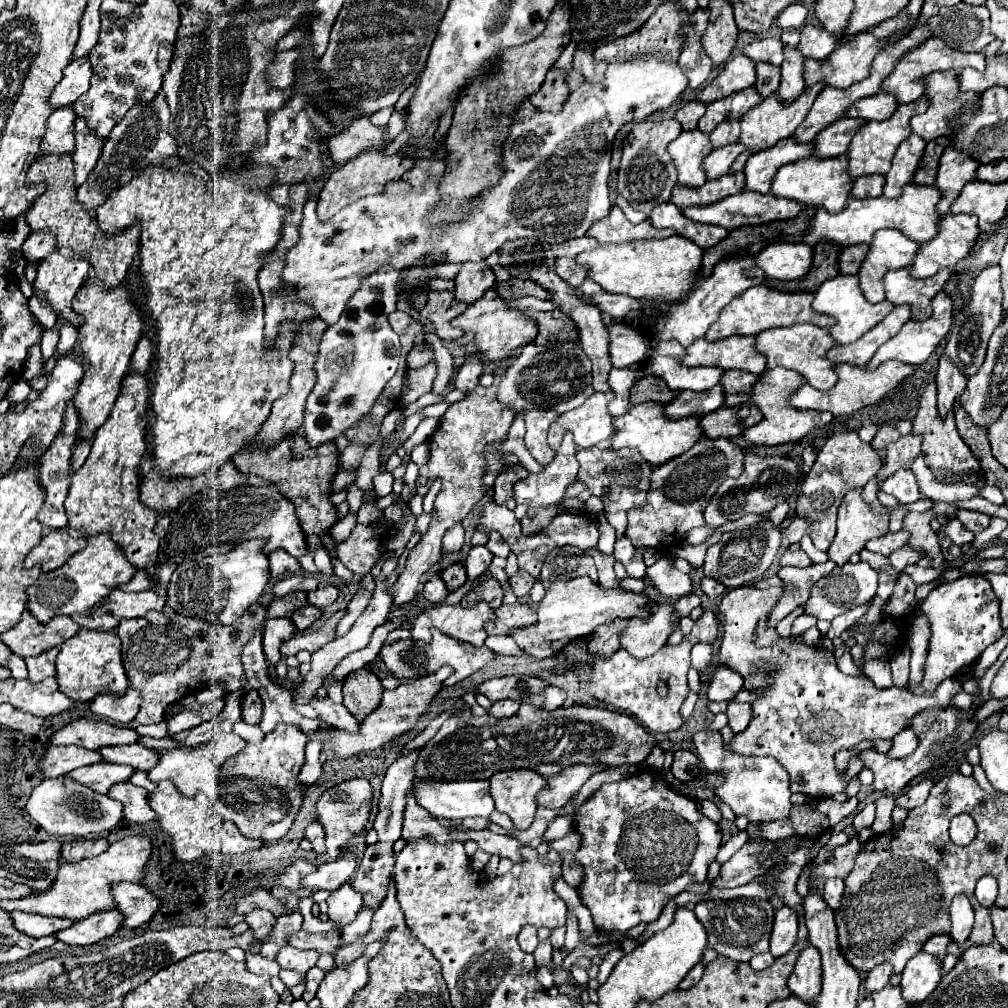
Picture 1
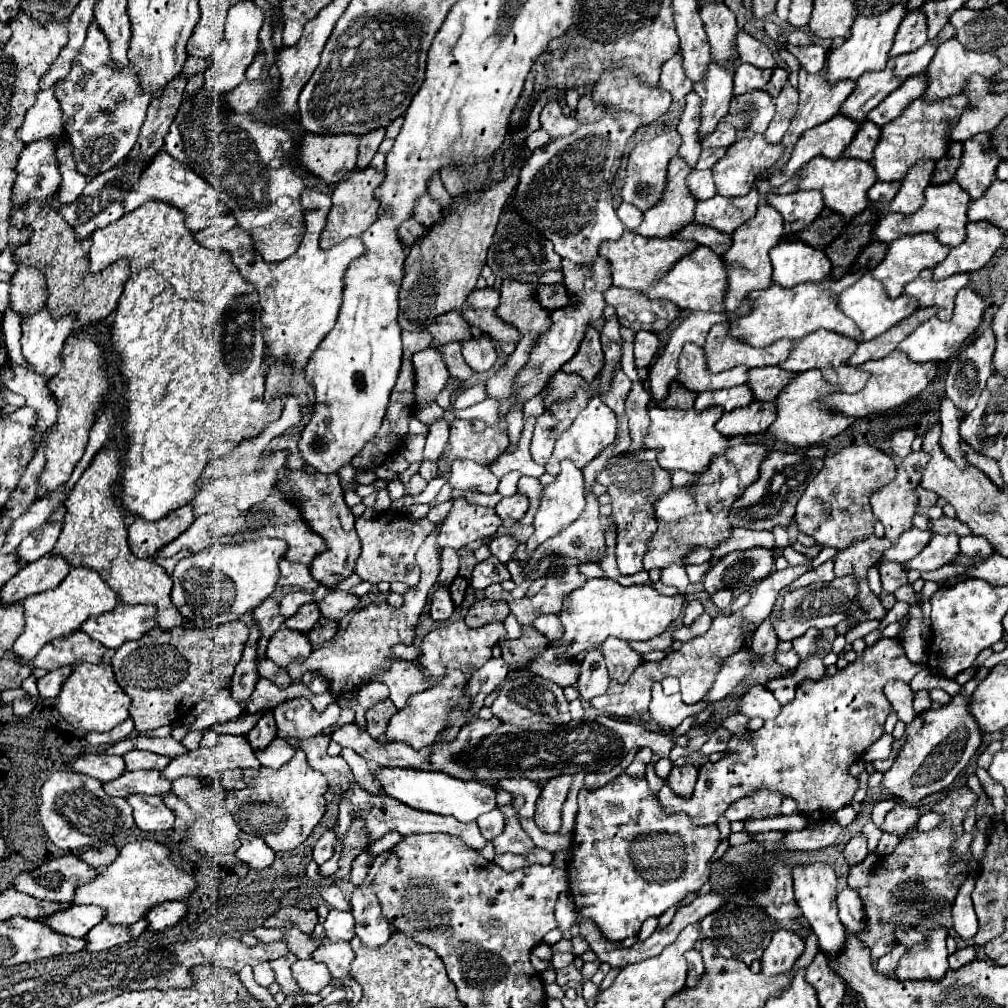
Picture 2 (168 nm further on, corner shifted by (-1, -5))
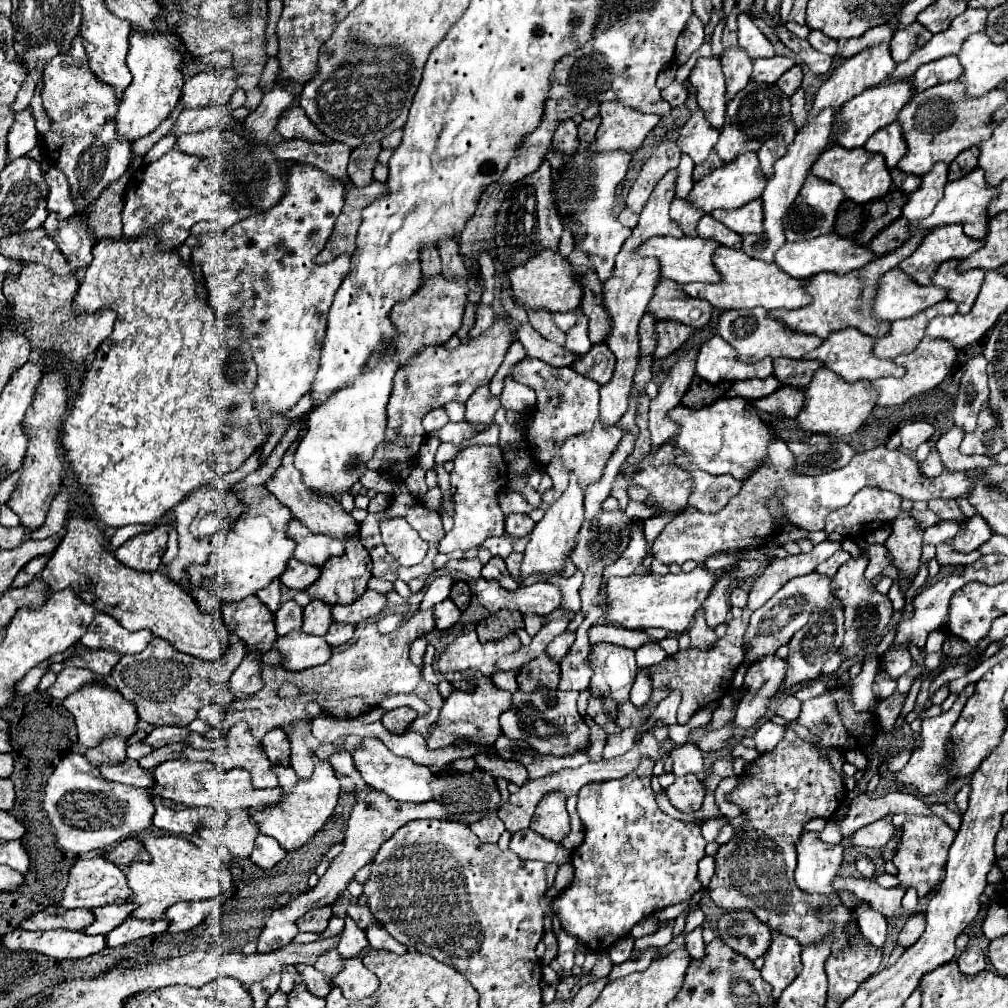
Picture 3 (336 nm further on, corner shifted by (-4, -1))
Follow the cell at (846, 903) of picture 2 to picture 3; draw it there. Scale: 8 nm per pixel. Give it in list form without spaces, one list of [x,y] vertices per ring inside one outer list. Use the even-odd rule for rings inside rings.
[[[860,903],[856,909],[858,913],[858,925],[862,929],[862,935],[878,949],[884,949],[888,945],[888,921],[884,915],[874,911],[868,903]]]

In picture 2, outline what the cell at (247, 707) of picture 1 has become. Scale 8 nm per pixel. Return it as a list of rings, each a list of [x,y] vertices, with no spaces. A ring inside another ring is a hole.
[[[265,711],[257,721],[257,725],[245,737],[251,743],[251,747],[257,751],[257,749],[265,749],[275,739],[275,735],[277,735],[277,725],[273,721],[273,713]]]

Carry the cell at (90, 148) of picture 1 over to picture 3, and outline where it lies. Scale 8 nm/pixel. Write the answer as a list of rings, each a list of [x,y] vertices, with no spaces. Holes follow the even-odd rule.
[[[50,169],[44,173],[44,179],[48,181],[48,211],[58,215],[58,221],[68,219],[74,213],[70,187],[66,183],[66,177],[60,169]]]

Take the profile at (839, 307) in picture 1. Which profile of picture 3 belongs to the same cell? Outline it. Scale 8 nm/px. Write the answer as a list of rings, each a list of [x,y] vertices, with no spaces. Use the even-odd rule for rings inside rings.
[[[892,269],[882,277],[874,299],[874,317],[896,321],[912,317],[946,299],[944,289],[934,285],[916,285],[912,277],[904,277],[900,269]]]

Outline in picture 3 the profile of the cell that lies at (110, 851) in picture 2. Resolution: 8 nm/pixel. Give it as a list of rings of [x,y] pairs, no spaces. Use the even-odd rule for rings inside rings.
[[[128,837],[126,841],[120,841],[116,845],[114,851],[106,853],[104,855],[108,861],[116,863],[118,867],[126,867],[126,865],[132,865],[132,861],[140,859],[140,861],[150,861],[148,857],[148,851],[144,849],[142,841],[138,837]]]

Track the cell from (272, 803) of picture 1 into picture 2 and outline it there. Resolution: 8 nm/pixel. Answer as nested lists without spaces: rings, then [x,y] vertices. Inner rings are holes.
[[[301,747],[295,749],[293,759],[285,763],[281,769],[271,767],[243,769],[243,781],[245,781],[243,789],[227,791],[225,797],[227,811],[235,817],[239,829],[243,831],[239,833],[241,845],[235,851],[235,857],[255,869],[265,869],[273,863],[275,851],[295,849],[309,837],[313,827],[321,821],[325,813],[323,795],[327,791],[327,781],[323,773],[309,767],[305,751]]]

